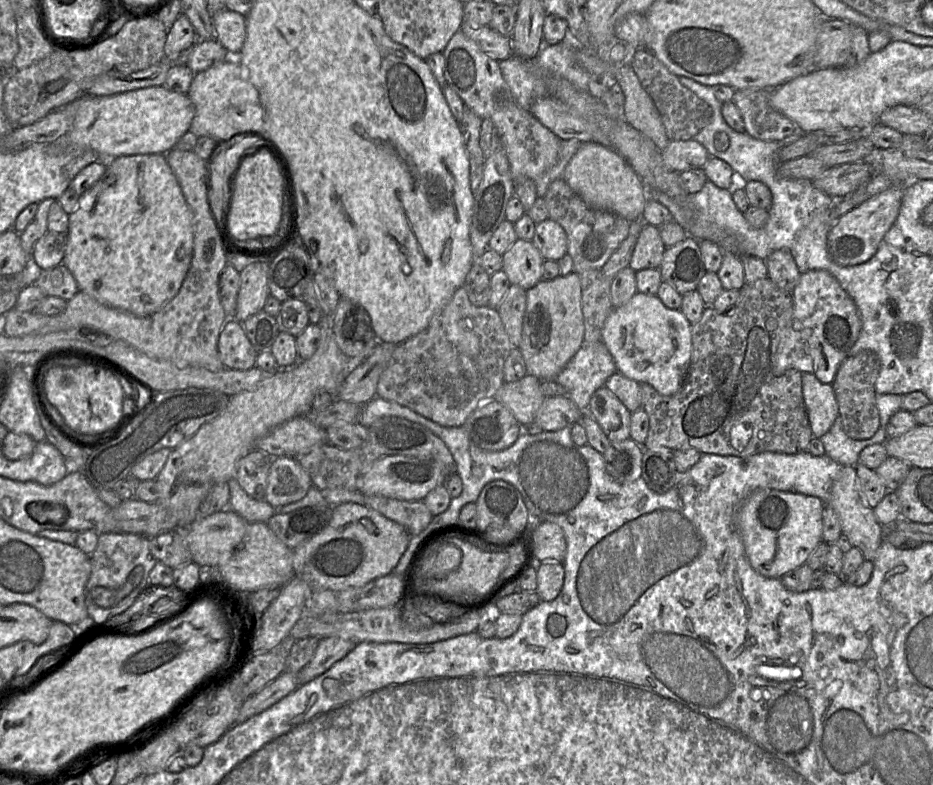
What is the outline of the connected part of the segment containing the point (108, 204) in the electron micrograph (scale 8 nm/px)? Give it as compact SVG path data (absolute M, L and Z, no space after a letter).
M163 154L120 156L106 161L102 178L80 195L76 209L69 215L66 235L62 264L75 278L79 291L140 317L159 312L177 295L193 257L193 214Z

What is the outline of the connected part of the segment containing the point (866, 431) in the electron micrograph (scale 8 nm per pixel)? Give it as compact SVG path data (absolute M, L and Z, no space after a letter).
M862 350L848 356L839 366L831 384L839 407L839 415L845 434L855 440L868 439L879 426L879 412L876 404L875 382L881 368L879 355L872 350Z

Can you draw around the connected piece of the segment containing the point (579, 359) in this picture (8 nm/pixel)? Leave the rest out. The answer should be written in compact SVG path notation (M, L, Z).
M600 341L585 343L559 373L555 381L562 385L581 412L586 413L590 399L617 372L615 361Z

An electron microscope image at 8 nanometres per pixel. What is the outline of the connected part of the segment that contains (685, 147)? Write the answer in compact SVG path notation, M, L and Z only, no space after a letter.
M690 140L669 141L661 151L664 165L678 173L704 167L710 155L699 142Z

